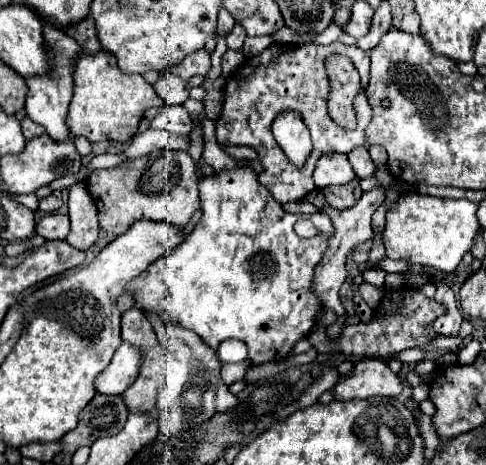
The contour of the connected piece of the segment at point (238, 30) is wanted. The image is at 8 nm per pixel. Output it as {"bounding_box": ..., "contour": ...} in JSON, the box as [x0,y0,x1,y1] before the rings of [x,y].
{"bounding_box":[226,25,246,51],"contour":[[[236,25],[236,27],[230,31],[230,35],[226,37],[226,45],[228,45],[228,49],[234,49],[234,51],[242,51],[244,39],[246,39],[246,35],[244,35],[244,29],[242,29],[240,25]]]}

